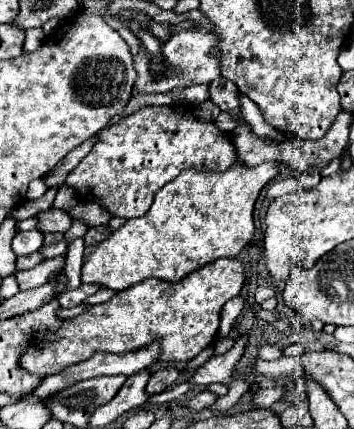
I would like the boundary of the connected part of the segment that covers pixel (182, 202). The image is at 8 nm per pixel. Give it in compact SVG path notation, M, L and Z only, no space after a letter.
M266 161L256 167L234 163L226 171L182 171L156 193L146 215L126 219L120 229L96 245L82 265L82 281L122 291L148 277L180 281L220 257L236 257L254 235L254 203L262 187L280 173L278 165L280 163Z

